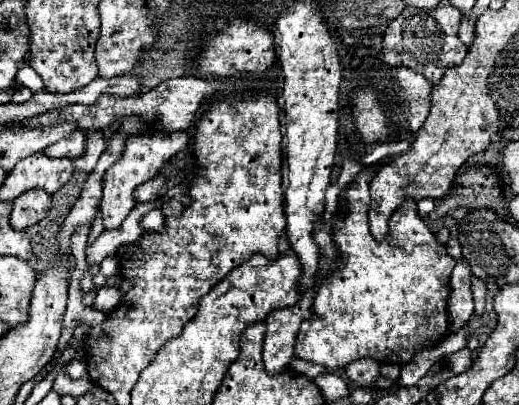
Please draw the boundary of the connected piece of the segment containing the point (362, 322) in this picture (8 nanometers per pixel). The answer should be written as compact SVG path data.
M386 159L376 161L372 165L364 165L362 171L358 171L340 193L344 201L344 217L334 221L332 231L334 245L340 257L336 259L336 269L324 275L318 285L312 305L312 313L316 317L304 321L296 337L296 357L314 361L326 369L342 369L362 357L376 359L378 363L406 365L418 351L442 343L448 333L446 301L450 295L450 271L454 269L456 261L446 253L446 247L436 241L432 231L420 219L420 215L416 213L416 201L406 199L394 211L388 223L390 231L382 241L374 241L372 237L368 237L368 183L372 181L376 167L380 167L384 161Z

